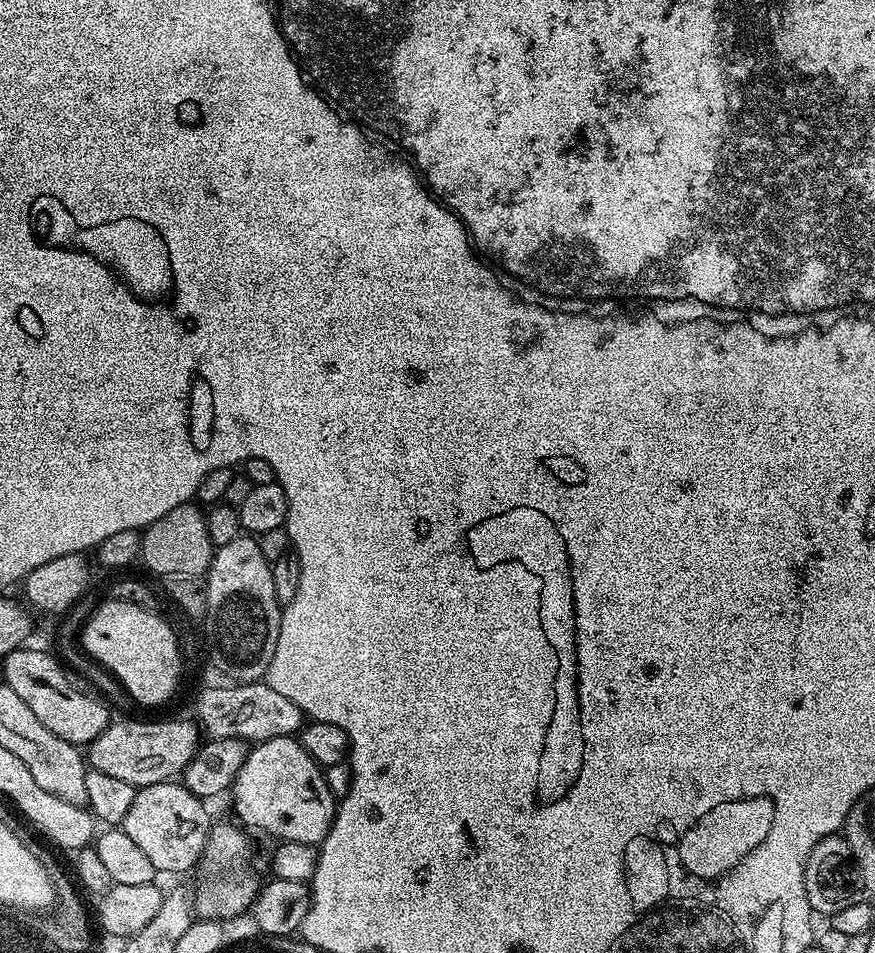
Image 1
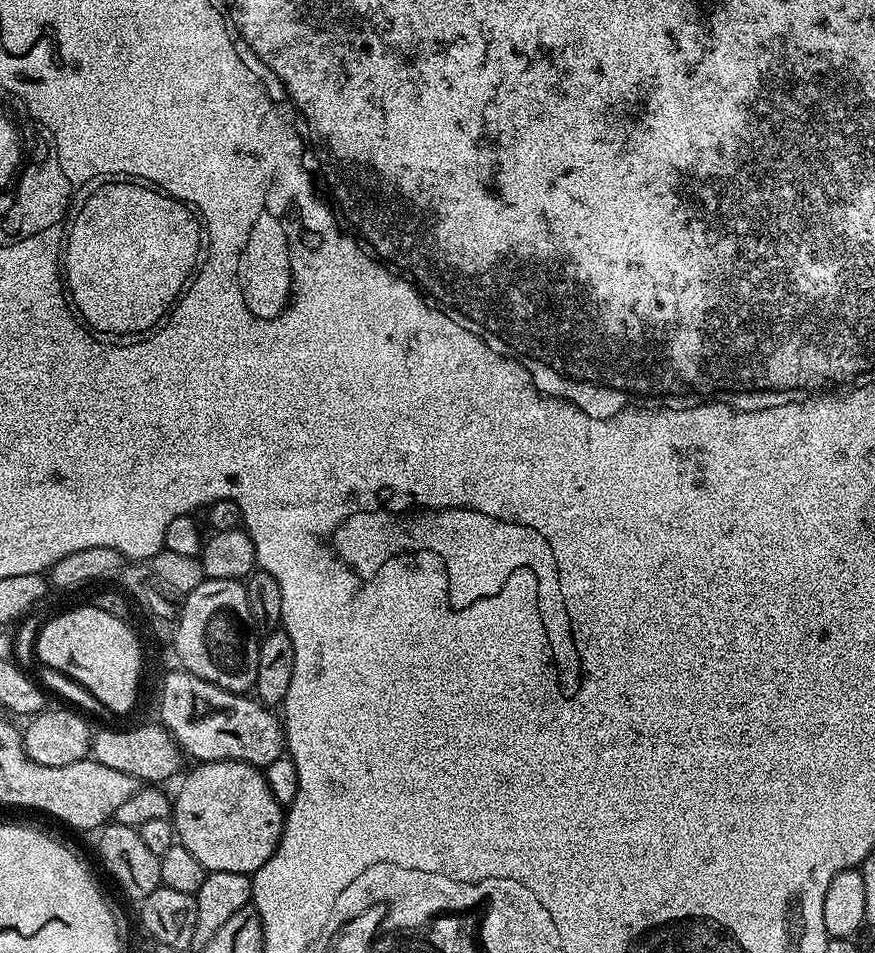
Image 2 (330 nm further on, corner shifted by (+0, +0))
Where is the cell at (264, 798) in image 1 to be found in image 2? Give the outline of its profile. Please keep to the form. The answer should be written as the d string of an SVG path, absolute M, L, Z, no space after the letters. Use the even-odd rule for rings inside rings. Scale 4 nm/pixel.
M210 762L197 763L196 768L180 784L180 793L174 796L174 823L178 842L208 872L247 872L254 874L274 854L284 832L285 809L270 794L270 786L266 782L263 771L257 765L246 762Z

